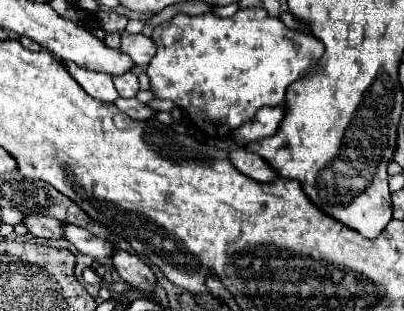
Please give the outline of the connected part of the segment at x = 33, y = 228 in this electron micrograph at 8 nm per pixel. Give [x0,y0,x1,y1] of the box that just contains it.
[25,216,63,238]

